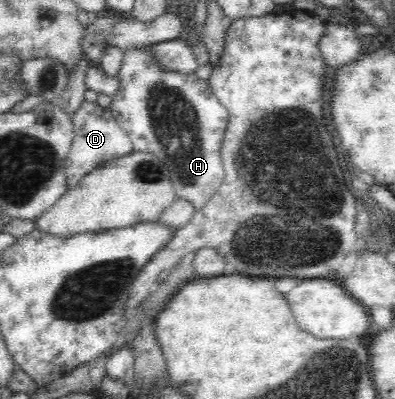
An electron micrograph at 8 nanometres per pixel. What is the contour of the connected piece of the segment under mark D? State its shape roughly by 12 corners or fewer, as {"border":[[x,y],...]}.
{"border":[[84,101],[73,116],[67,186],[134,151],[108,108]]}

